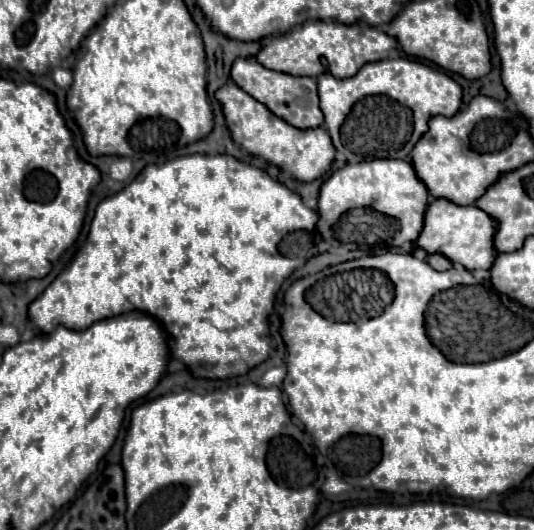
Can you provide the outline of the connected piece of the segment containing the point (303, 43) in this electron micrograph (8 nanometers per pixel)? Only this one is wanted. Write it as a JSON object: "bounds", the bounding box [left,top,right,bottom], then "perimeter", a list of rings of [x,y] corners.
{"bounds":[256,21,396,79],"perimeter":[[[314,21],[314,23],[304,23],[290,37],[270,41],[256,55],[256,61],[266,69],[288,73],[294,77],[300,77],[300,75],[318,77],[322,73],[332,73],[338,79],[346,79],[358,73],[358,69],[370,61],[388,59],[394,47],[396,47],[396,41],[392,37],[364,23],[342,25],[334,21]]]}

